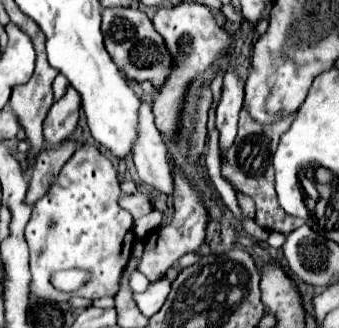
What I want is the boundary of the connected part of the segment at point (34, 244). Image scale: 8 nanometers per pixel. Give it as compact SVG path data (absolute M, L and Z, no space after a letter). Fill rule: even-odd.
M81 144L75 154L65 162L61 168L57 180L51 184L49 192L33 204L31 220L27 222L25 228L25 238L29 244L31 252L31 292L39 298L53 300L53 302L67 302L71 296L83 296L89 300L97 300L101 296L115 296L119 290L119 280L121 274L131 258L135 234L133 234L133 218L127 210L119 206L121 190L119 190L119 180L117 180L117 170L111 164L109 158L105 158L97 146L93 144ZM59 270L87 270L91 274L89 282L83 284L75 292L61 292L51 284L51 276Z

